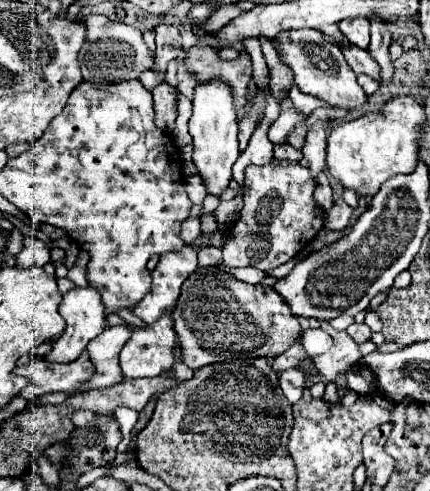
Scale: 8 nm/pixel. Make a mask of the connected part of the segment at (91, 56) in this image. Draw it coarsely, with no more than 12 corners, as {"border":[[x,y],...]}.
{"border":[[86,18],[78,62],[86,82],[132,80],[154,68],[142,32]]}

